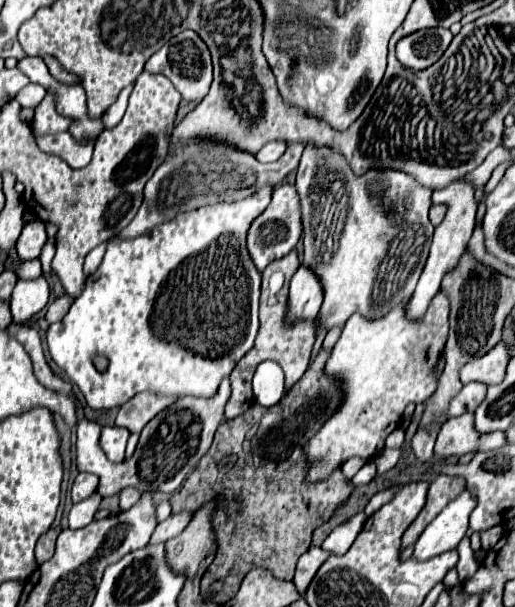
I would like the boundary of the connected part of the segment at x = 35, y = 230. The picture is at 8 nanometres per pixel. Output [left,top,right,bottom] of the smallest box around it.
[17,219,47,259]

